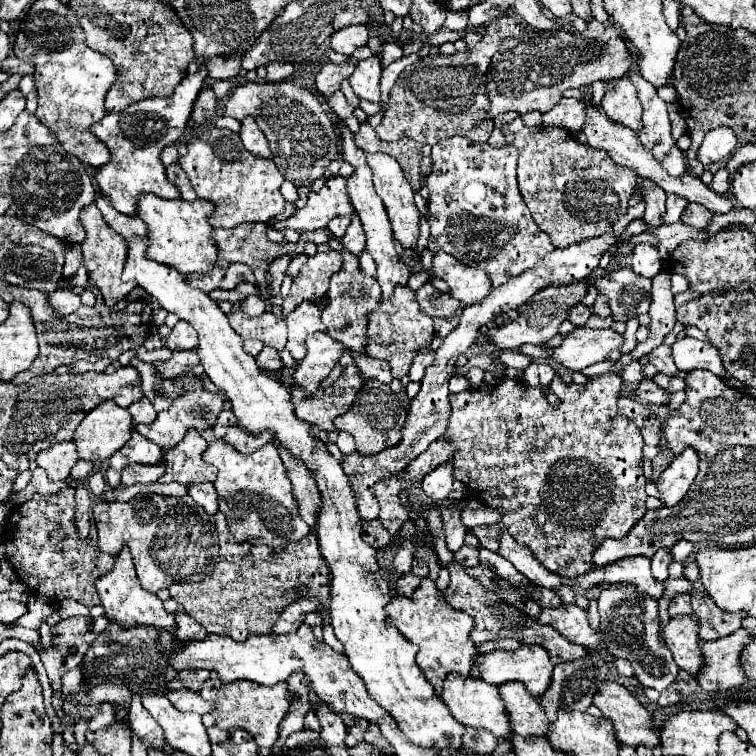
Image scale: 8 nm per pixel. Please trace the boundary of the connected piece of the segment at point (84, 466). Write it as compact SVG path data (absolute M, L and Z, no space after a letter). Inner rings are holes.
M79 460L79 462L73 466L73 470L71 470L69 478L67 478L67 484L69 484L71 488L77 488L79 484L85 484L85 482L87 482L87 478L89 478L91 472L93 472L93 462Z

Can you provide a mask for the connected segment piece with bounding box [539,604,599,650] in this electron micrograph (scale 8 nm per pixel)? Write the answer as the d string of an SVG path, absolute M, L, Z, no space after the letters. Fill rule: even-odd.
M577 604L545 608L539 616L539 622L545 626L553 626L563 638L581 644L589 650L593 650L599 644L599 634L589 626L587 612Z

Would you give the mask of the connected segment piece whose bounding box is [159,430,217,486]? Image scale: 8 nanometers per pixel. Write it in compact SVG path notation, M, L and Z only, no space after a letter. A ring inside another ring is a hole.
M189 430L185 438L165 456L165 474L159 482L181 482L181 484L199 484L213 482L217 472L215 466L203 462L203 452L207 450L205 438L197 430Z

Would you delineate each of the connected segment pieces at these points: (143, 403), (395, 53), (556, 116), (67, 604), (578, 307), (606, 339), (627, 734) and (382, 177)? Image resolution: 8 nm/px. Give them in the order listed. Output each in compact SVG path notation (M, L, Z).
M147 398L137 400L135 404L131 404L129 412L131 412L131 418L133 418L135 426L137 424L151 424L157 418L157 412L151 408L151 402Z
M389 42L389 44L385 44L385 46L383 46L383 52L381 52L381 66L385 68L385 66L389 66L391 62L399 60L401 56L403 56L401 46L399 46L399 44L395 44L395 42Z
M561 98L557 106L553 106L549 112L543 114L545 126L565 128L569 132L579 132L583 128L583 120L585 120L585 104L575 98Z
M63 600L59 606L57 606L57 612L61 614L61 618L69 618L69 616L87 616L89 614L89 608L85 608L83 604L75 602L75 600Z
M575 304L575 306L571 306L569 312L567 312L567 320L573 322L575 326L585 326L585 322L589 320L591 314L593 314L593 310L589 310L587 306L583 306L583 304Z
M575 328L563 342L553 350L551 358L565 366L567 370L583 370L595 362L607 358L607 354L623 344L623 336L607 330L591 330L591 328Z
M609 680L601 682L593 696L593 704L601 710L603 718L613 722L615 738L623 746L647 744L653 748L659 744L659 732L653 728L651 714L625 686Z
M377 152L377 154L367 154L367 160L369 160L369 166L373 170L375 190L377 190L379 198L385 204L385 210L389 214L389 220L391 220L391 226L393 226L397 242L405 250L415 250L417 248L417 238L419 238L419 210L417 210L417 206L413 202L411 184L405 180L401 166L391 156L385 156L385 154Z

